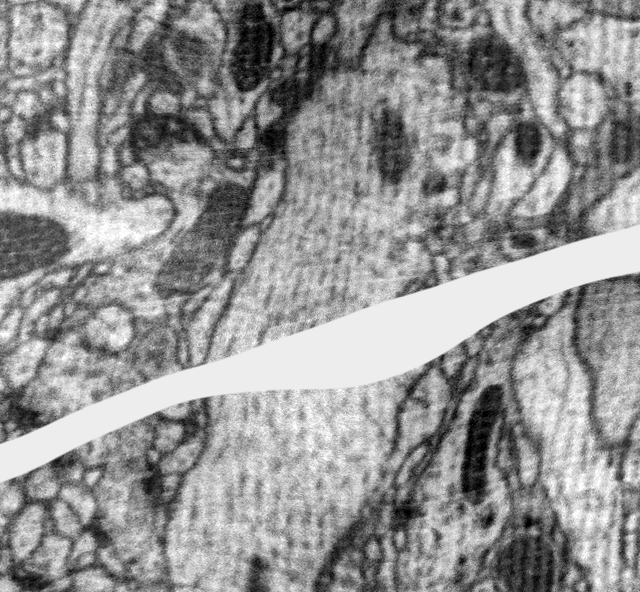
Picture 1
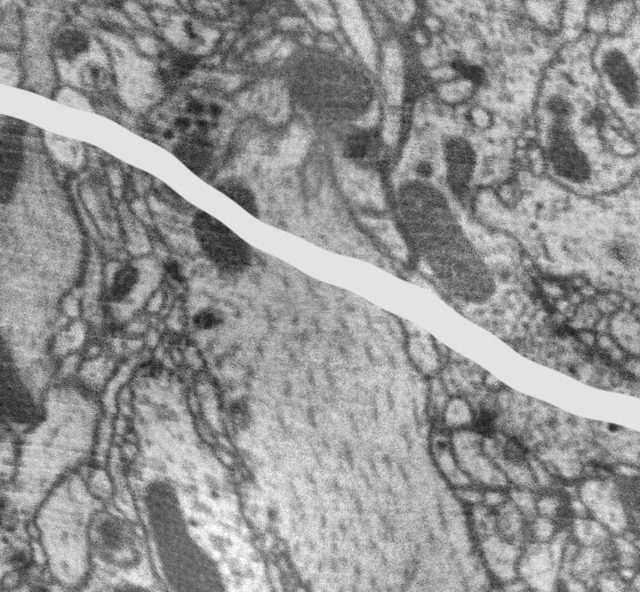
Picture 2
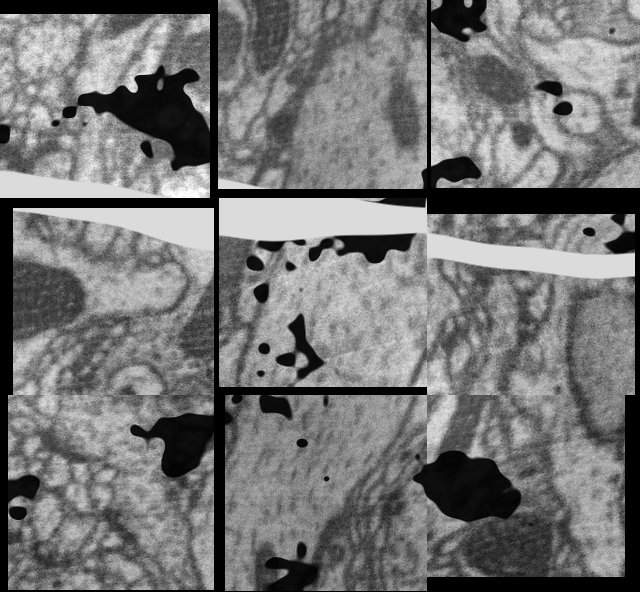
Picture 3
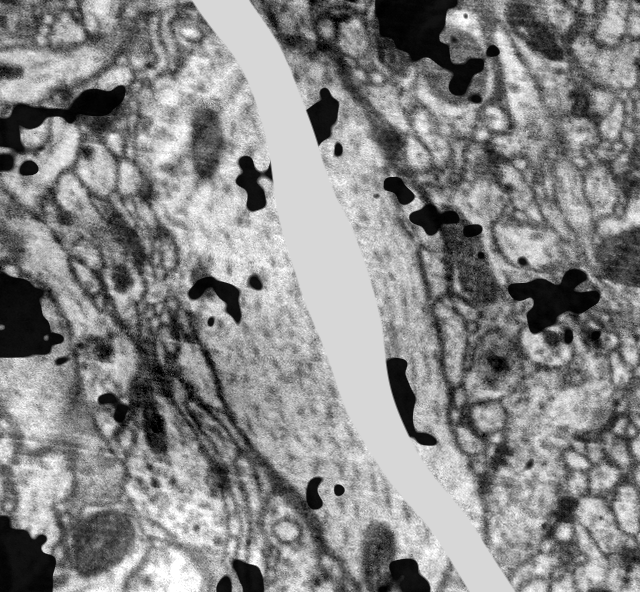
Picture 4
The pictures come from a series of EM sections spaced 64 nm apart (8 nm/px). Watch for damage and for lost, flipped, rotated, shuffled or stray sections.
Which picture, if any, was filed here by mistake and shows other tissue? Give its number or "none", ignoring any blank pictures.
none

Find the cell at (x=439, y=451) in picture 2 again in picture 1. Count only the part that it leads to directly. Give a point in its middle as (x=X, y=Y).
(x=183, y=456)

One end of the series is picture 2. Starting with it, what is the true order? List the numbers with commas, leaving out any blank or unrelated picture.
2, 1, 3, 4

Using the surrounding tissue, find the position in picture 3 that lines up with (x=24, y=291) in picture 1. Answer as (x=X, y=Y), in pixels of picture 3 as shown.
(x=43, y=351)

